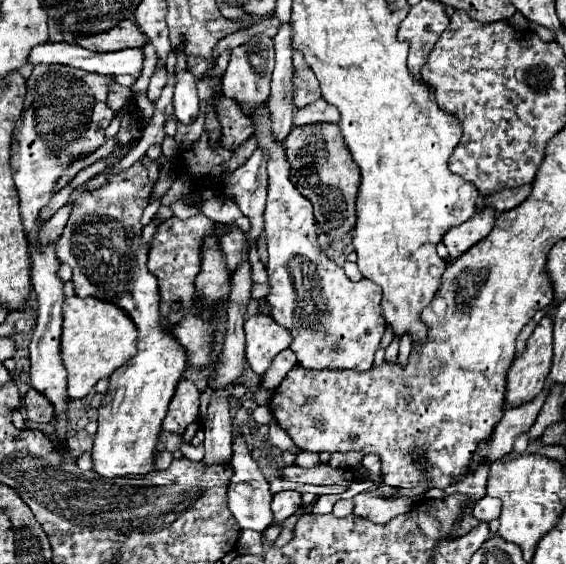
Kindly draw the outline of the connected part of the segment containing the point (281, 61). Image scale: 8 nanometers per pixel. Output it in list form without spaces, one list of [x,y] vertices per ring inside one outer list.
[[[281,27],[281,31],[273,37],[275,41],[275,69],[273,69],[273,81],[271,81],[271,97],[269,97],[269,109],[275,123],[275,137],[283,141],[287,133],[293,127],[293,111],[291,105],[293,99],[293,63],[291,63],[291,31],[287,27]]]

